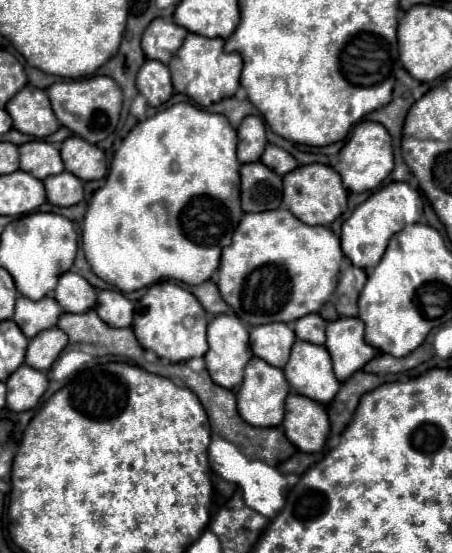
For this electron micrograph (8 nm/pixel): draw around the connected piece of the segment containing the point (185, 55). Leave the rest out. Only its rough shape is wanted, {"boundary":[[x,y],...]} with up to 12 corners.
{"boundary":[[189,33],[169,63],[175,91],[203,107],[233,97],[243,59]]}

